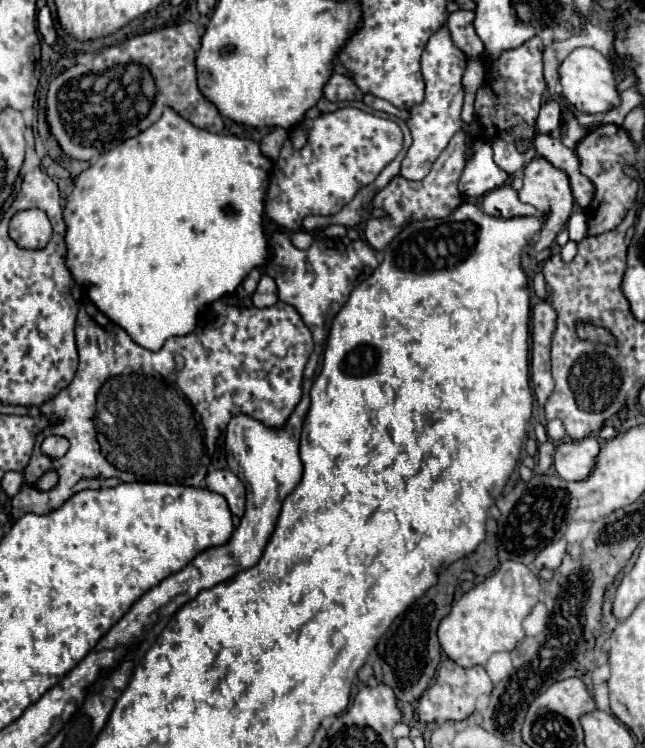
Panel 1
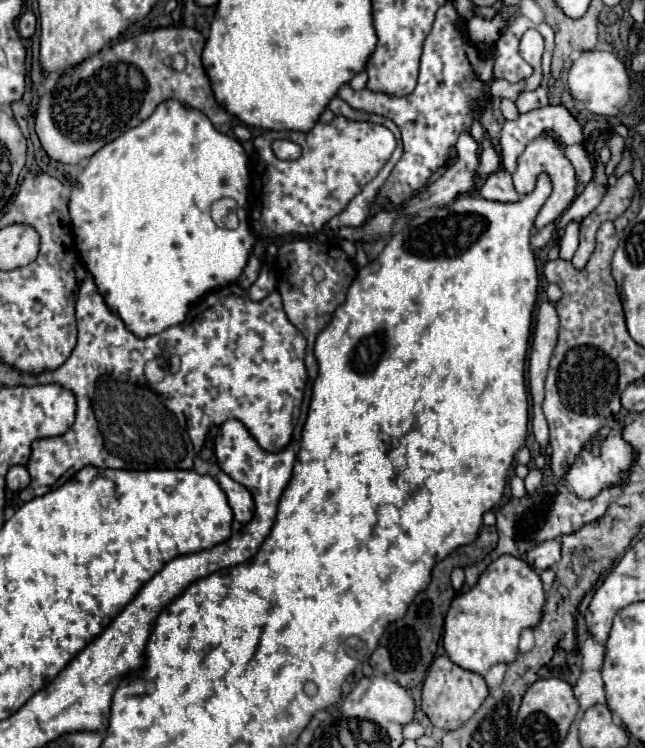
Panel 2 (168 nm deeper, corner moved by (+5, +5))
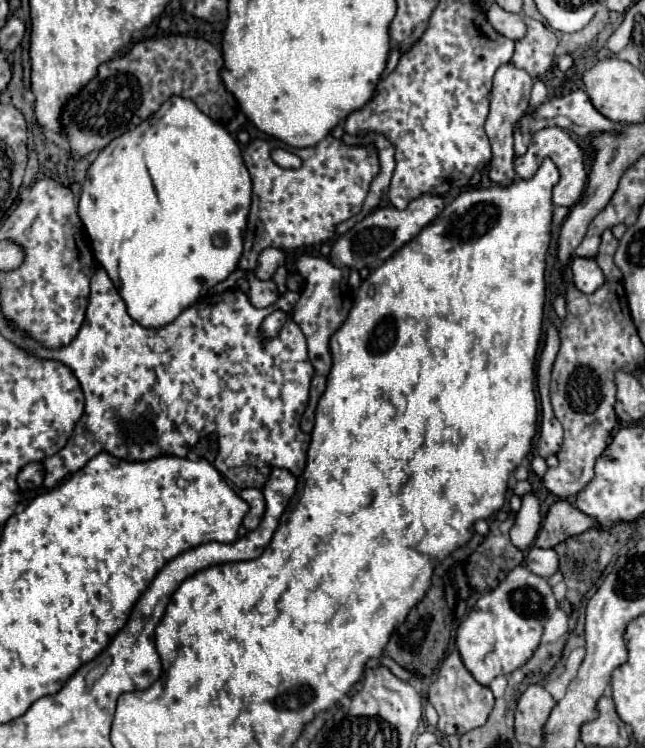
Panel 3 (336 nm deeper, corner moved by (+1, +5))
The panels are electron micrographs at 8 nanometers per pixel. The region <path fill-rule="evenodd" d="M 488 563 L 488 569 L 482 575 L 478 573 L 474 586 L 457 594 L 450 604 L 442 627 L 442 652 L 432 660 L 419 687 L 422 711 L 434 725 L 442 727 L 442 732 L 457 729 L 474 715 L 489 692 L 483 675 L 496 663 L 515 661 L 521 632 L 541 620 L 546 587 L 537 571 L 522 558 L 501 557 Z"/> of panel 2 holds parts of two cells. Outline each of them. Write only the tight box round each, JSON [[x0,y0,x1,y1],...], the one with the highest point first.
[[440,557,546,676],[419,652,489,732]]

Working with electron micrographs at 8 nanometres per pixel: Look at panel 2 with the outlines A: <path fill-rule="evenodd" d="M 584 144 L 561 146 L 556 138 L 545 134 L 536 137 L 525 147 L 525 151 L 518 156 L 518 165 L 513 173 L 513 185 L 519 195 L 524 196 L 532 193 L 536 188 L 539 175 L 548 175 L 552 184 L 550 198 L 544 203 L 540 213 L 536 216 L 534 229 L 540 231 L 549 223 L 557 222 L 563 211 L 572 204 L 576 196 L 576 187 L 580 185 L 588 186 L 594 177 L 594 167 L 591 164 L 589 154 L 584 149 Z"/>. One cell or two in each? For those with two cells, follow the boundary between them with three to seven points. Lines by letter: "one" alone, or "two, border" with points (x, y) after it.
A: two, border (563, 146), (563, 154), (573, 167), (577, 183)

